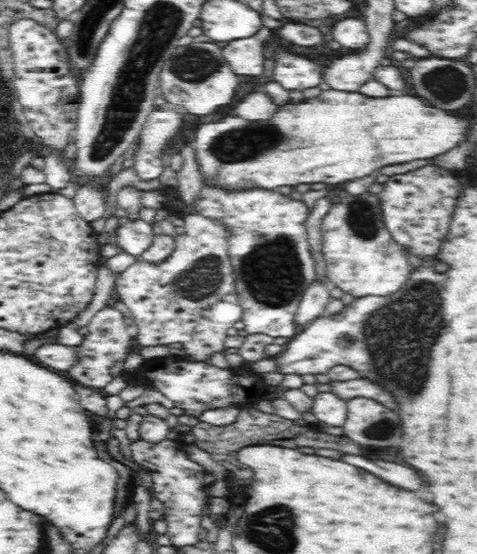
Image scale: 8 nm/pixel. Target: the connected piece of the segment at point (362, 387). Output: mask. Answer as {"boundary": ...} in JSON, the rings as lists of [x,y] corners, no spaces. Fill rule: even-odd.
{"boundary":[[[357,379],[347,382],[330,381],[331,393],[343,400],[355,399],[355,397],[369,397],[371,400],[383,403],[385,407],[397,409],[395,399],[385,393],[385,389],[379,389],[375,383],[367,381],[367,379]]]}

